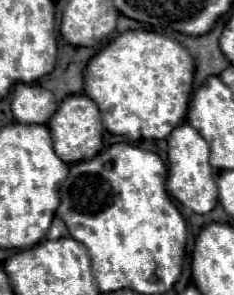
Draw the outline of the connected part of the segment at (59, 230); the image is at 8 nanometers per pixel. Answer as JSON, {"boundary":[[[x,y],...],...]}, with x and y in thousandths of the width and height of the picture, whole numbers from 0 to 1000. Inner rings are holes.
{"boundary":[[[235,736],[218,769],[209,769],[209,783],[201,783],[201,810],[252,810],[252,803],[278,803],[278,797],[286,797],[278,756],[252,736]]]}

